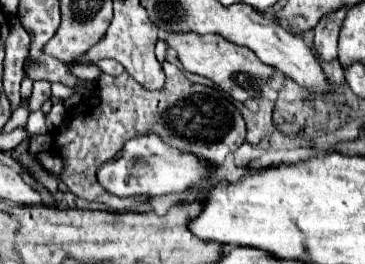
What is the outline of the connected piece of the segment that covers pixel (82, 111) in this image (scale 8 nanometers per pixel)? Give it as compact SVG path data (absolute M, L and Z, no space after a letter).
M164 62L162 68L166 72L166 84L160 90L146 90L128 72L122 72L120 76L102 74L98 78L96 94L90 98L84 98L80 102L80 106L72 110L72 120L54 132L54 150L56 150L56 154L60 154L64 158L64 164L66 164L60 178L72 194L76 194L78 198L90 200L90 202L110 204L112 194L104 192L100 188L100 184L96 184L96 168L100 168L102 162L114 158L120 152L120 148L132 136L138 136L140 132L152 130L152 132L164 136L164 140L168 140L168 144L172 144L174 148L182 148L182 152L196 152L196 156L200 156L202 160L210 160L210 164L216 164L216 166L220 166L228 154L232 154L240 148L240 144L246 138L246 122L244 122L242 114L238 112L238 108L234 106L232 98L228 98L218 88L190 82L184 76L184 72L170 62Z

